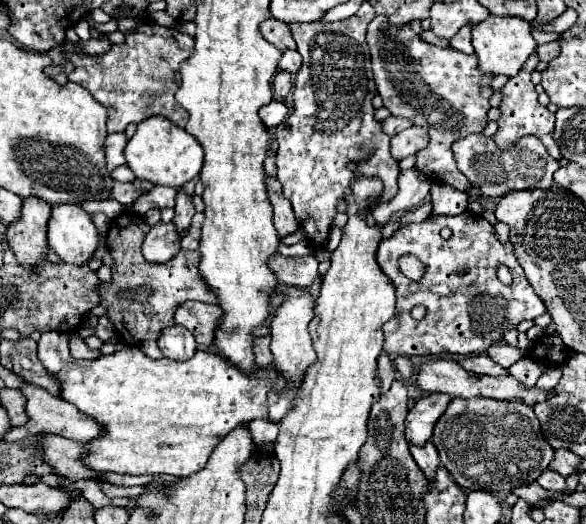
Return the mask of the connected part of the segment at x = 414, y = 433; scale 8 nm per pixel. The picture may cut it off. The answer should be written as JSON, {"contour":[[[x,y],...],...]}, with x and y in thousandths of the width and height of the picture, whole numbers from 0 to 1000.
{"contour":[[[732,752],[708,767],[691,802],[691,832],[701,847],[725,847],[735,828],[746,798],[759,786],[770,767],[766,752]]]}

